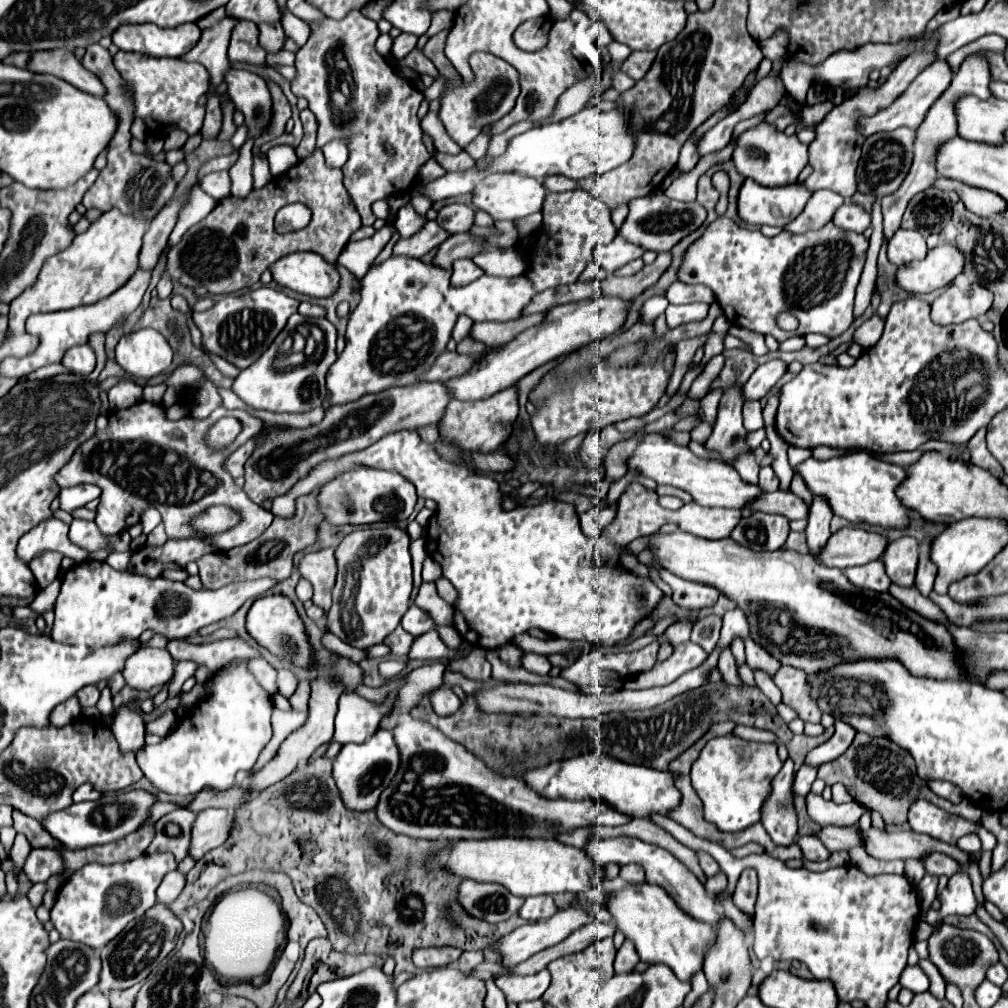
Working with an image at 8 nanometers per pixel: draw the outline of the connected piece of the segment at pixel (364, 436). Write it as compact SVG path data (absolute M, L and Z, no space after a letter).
M418 383L408 387L392 387L374 395L364 395L358 401L344 405L332 405L326 409L320 423L310 427L288 427L280 425L272 431L262 429L256 435L256 449L244 465L244 493L248 499L266 511L272 509L276 497L286 495L300 479L304 479L316 465L328 459L338 459L342 455L366 449L374 445L380 437L402 431L416 429L416 425L438 423L448 401L448 391L442 383Z

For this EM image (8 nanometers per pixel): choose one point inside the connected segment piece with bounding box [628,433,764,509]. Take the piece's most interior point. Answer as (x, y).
(712, 484)

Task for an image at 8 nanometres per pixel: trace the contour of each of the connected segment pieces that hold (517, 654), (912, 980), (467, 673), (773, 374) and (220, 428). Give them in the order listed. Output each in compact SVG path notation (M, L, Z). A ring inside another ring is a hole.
M508 643L508 645L504 645L502 649L496 649L496 651L498 651L498 655L500 655L502 661L506 661L506 663L510 663L510 665L520 665L522 649L520 649L518 645Z
M914 965L914 967L906 967L904 969L904 973L900 975L900 985L906 987L906 989L910 989L910 991L914 991L914 993L922 993L922 991L928 989L930 981L922 973L922 969L918 965Z
M474 647L474 651L458 661L448 663L450 671L460 671L464 677L470 677L474 681L488 681L490 679L490 663L484 657L484 649Z
M772 359L764 365L760 365L752 377L744 383L742 391L746 399L762 399L768 395L768 391L780 381L780 377L786 375L788 363L784 363L782 359Z
M226 417L226 419L220 419L212 429L210 429L210 445L212 447L224 447L228 445L236 435L240 433L240 423L232 417Z

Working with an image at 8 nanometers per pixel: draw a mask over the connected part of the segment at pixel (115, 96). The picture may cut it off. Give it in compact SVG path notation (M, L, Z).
M90 45L82 57L82 65L92 71L94 75L98 75L98 79L104 83L104 87L108 89L108 95L104 97L104 101L108 103L108 107L112 109L112 113L118 119L118 129L110 141L110 153L108 153L108 165L102 169L100 177L96 179L96 183L86 191L82 203L86 209L102 209L108 211L112 207L118 207L124 213L134 213L138 217L154 217L160 207L164 207L164 203L168 203L168 199L172 197L176 183L170 179L170 165L168 163L160 163L160 161L152 161L150 157L144 155L136 155L130 149L130 125L132 125L132 103L128 103L130 99L126 99L122 93L122 81L120 81L120 73L116 71L114 63L112 63L112 55L108 49L96 45Z

